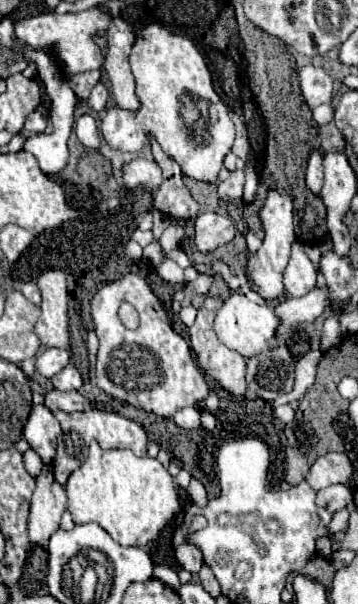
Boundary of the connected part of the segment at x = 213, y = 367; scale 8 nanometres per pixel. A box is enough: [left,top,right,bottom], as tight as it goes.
[189,296,247,396]

